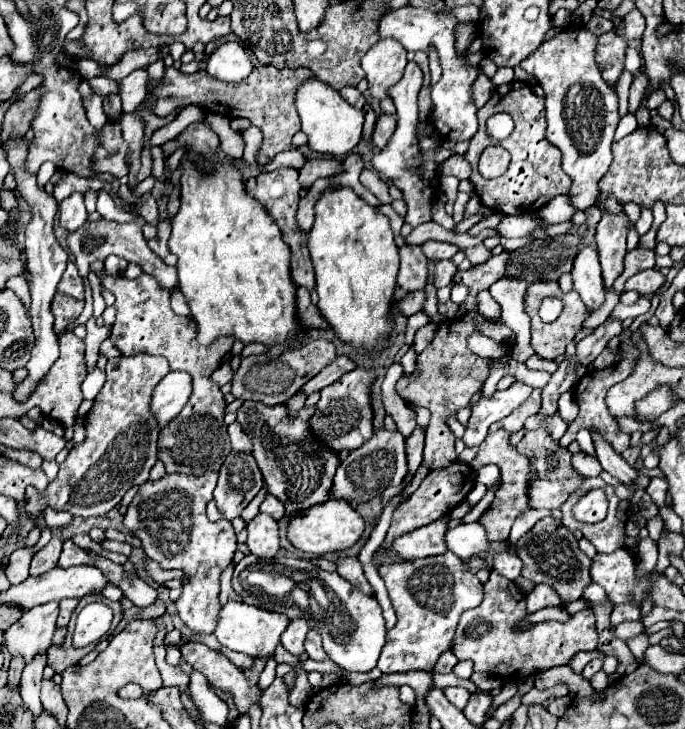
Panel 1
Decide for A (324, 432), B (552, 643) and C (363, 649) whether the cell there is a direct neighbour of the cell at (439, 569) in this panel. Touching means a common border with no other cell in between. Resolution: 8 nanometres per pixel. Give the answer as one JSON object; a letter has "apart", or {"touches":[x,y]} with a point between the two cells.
{"A":"apart","B":{"touches":[462,614]},"C":{"touches":[382,648]}}

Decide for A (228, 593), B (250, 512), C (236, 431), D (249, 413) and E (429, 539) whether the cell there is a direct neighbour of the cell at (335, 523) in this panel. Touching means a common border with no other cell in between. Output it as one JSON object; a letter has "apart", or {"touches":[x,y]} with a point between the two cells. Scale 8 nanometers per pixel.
{"A":"apart","B":"apart","C":"apart","D":{"touches":[310,506]},"E":"apart"}

